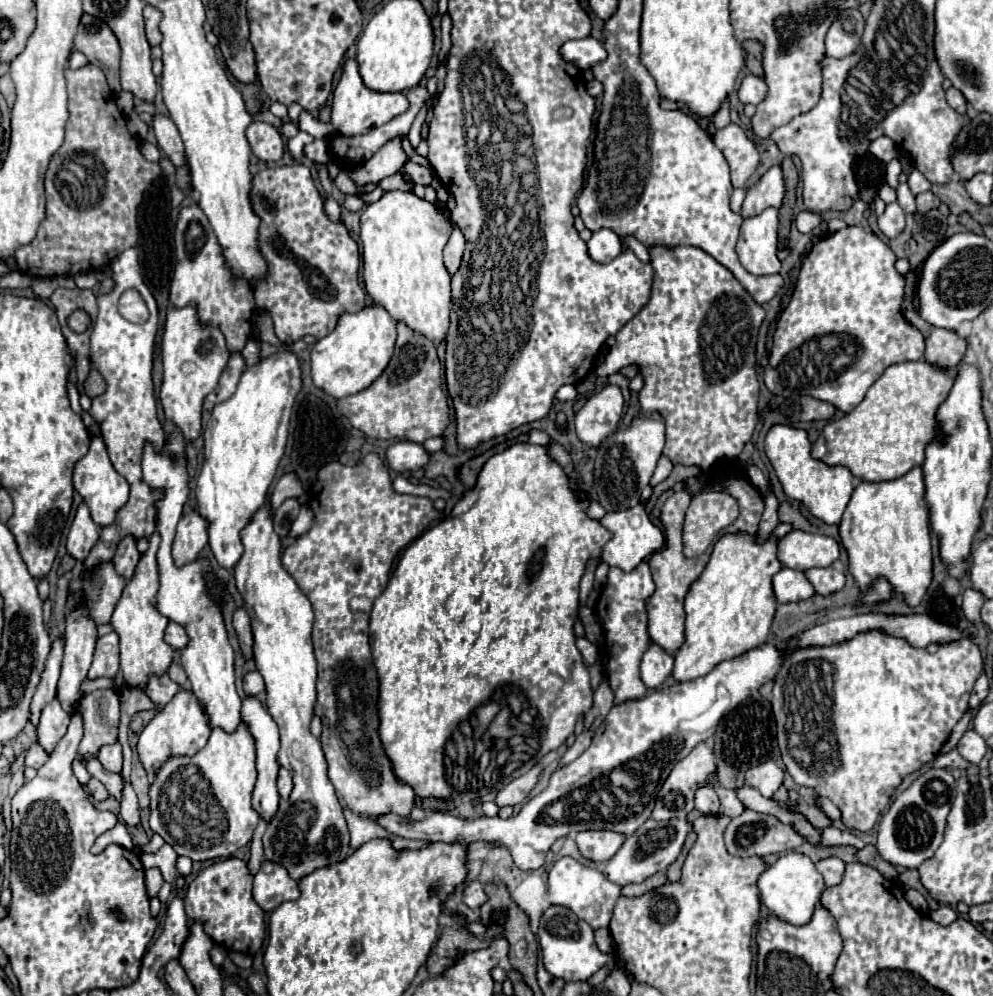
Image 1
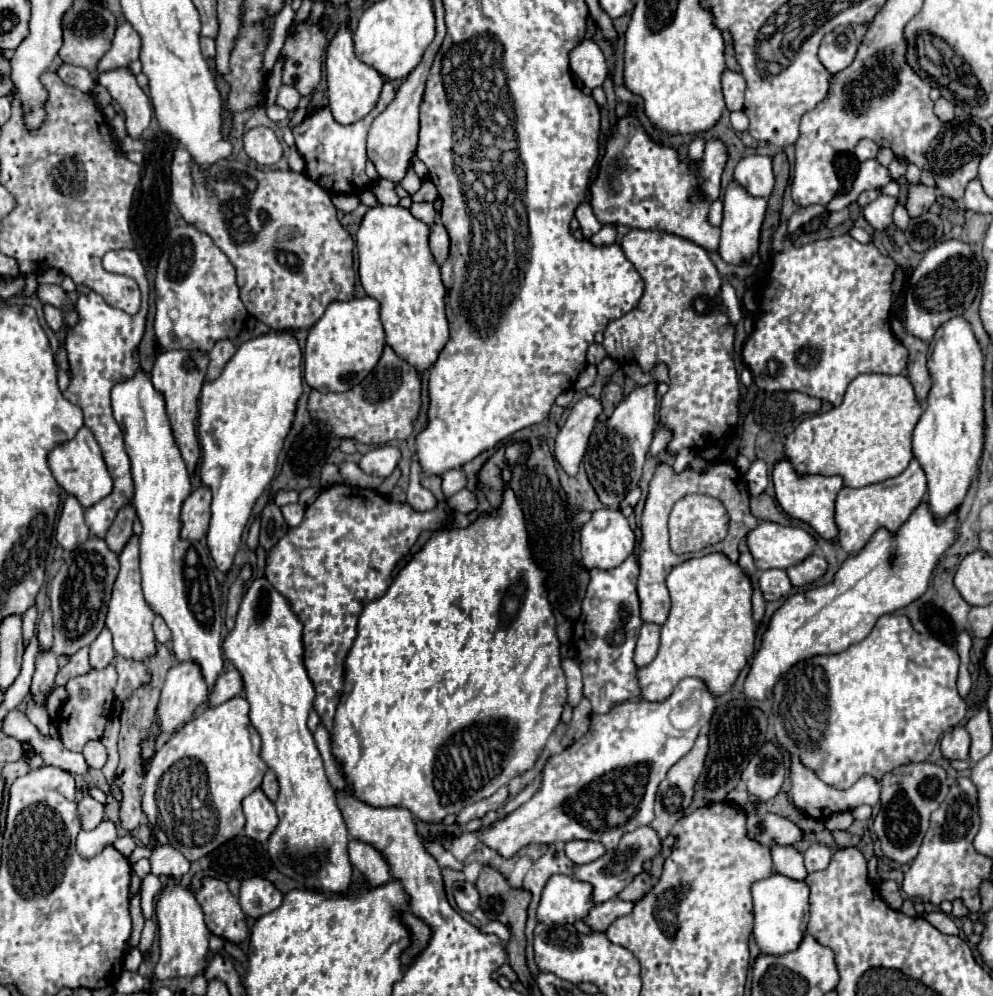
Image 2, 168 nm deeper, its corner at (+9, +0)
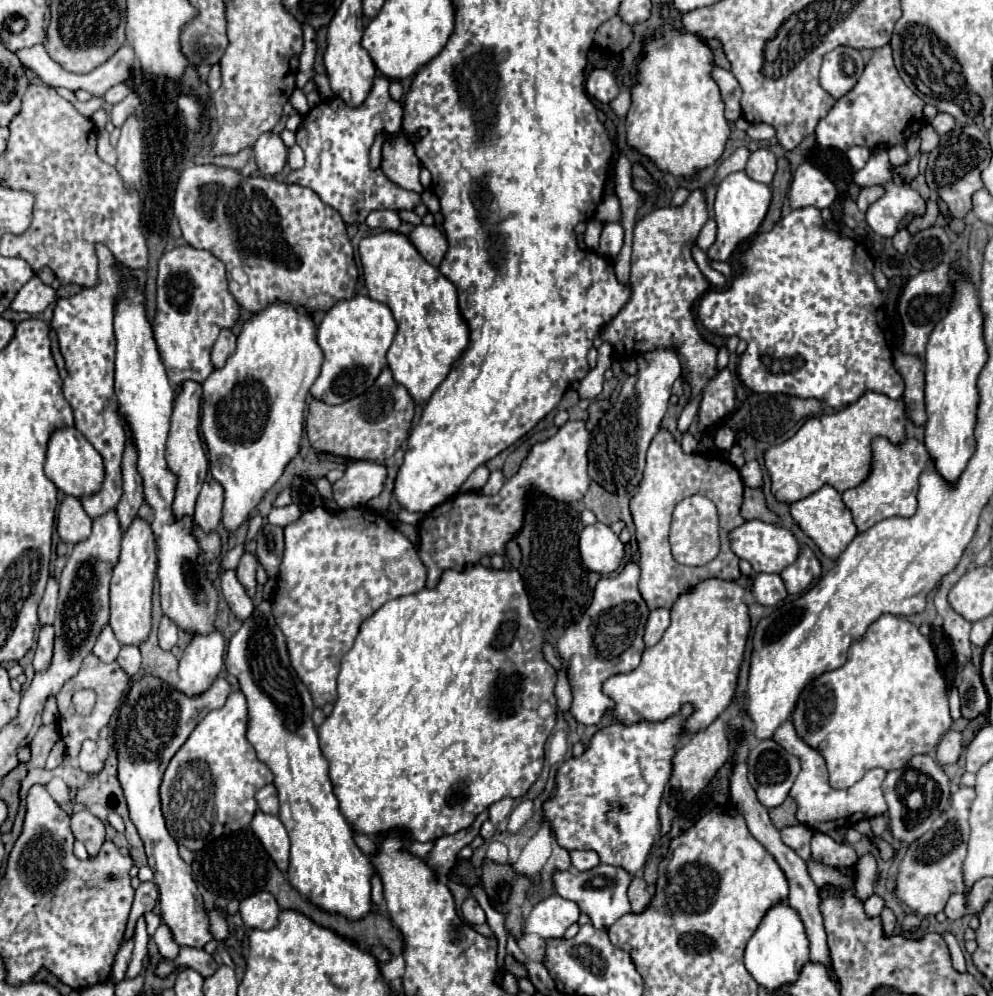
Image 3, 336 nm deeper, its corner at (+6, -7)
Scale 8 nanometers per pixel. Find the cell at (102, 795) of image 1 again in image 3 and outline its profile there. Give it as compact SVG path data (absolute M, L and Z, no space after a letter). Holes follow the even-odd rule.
M80 809L72 815L72 833L86 845L90 857L96 857L96 853L100 851L104 843L104 831L106 831L104 823L88 809Z

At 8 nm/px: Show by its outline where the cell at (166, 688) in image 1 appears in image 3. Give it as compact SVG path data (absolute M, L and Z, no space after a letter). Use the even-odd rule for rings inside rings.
M124 645L118 659L120 667L124 667L124 671L128 671L128 675L136 675L140 669L140 651L136 645Z

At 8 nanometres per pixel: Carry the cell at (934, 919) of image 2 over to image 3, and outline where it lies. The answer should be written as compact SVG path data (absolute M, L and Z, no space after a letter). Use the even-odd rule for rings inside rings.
M944 933L942 937L944 937L944 941L946 941L948 949L950 949L950 957L952 957L954 969L956 969L958 973L964 973L964 971L966 971L966 963L964 963L964 955L962 955L962 949L960 949L956 937L954 937L952 933Z

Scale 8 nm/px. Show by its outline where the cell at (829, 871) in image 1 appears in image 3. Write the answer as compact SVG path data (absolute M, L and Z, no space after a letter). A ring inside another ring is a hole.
M818 831L812 835L812 857L836 867L852 867L858 861L856 851L848 843L836 843L832 837Z

